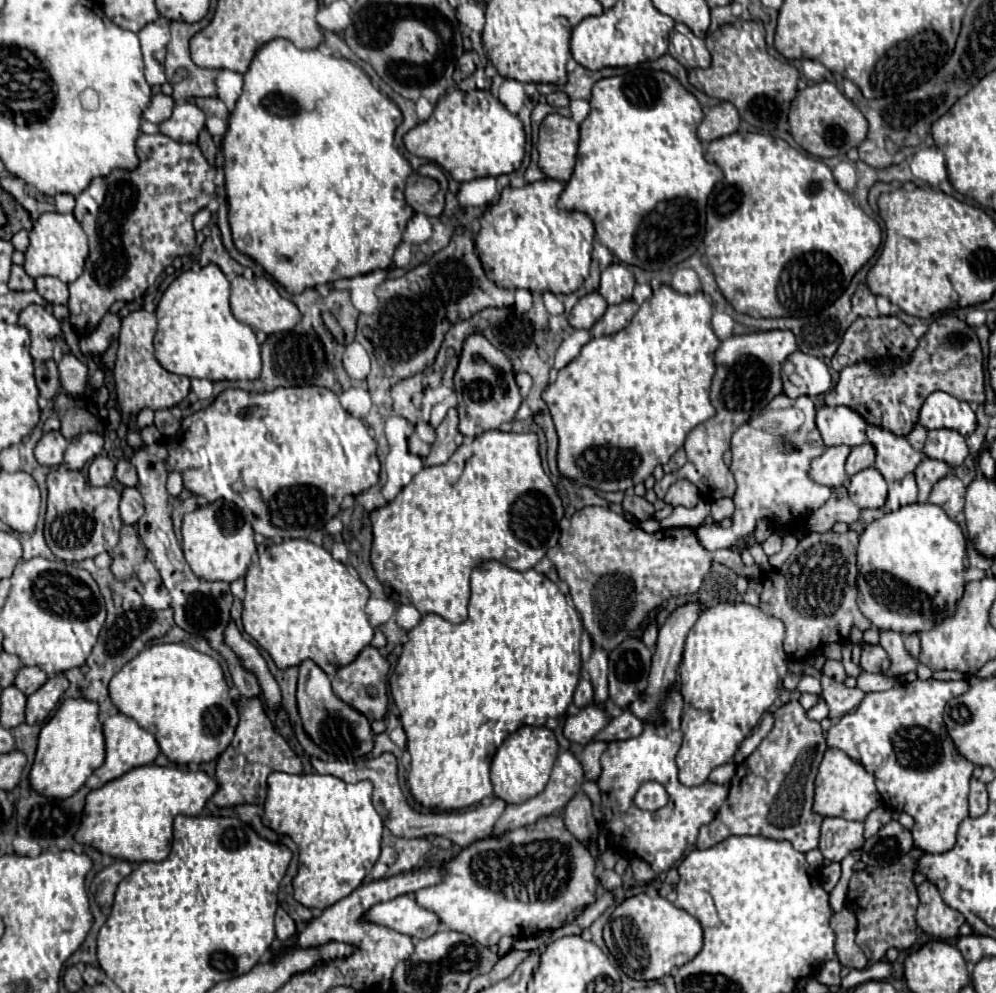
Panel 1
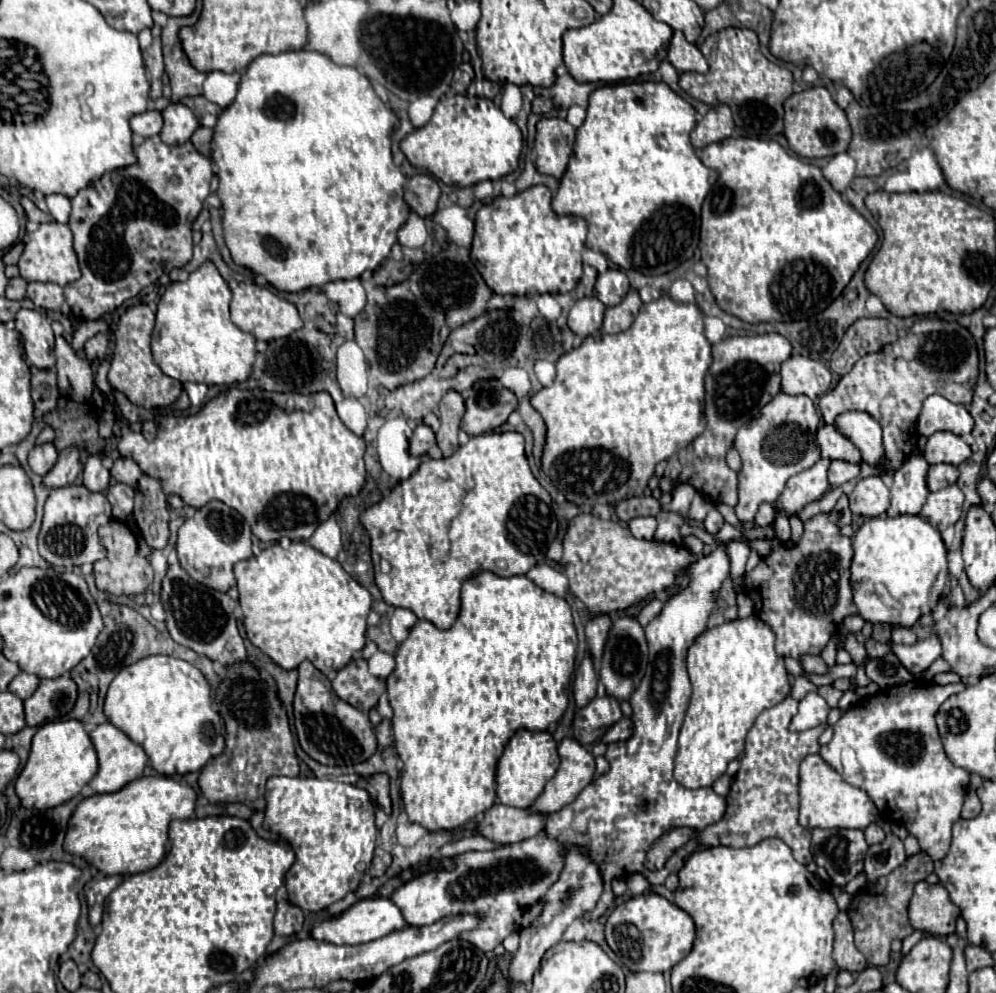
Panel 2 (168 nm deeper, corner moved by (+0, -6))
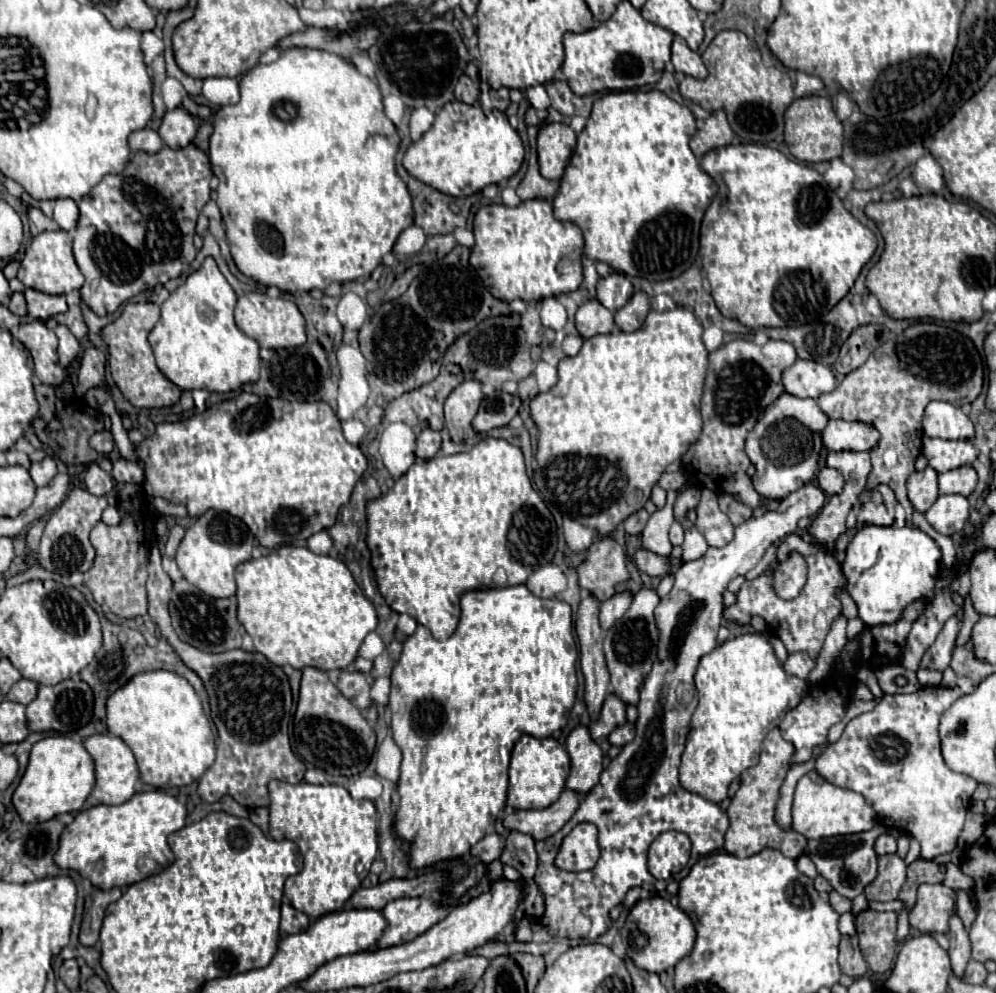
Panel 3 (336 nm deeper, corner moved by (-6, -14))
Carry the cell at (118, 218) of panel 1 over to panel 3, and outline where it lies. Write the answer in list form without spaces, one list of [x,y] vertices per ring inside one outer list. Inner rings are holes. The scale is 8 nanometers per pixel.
[[[193,143],[183,149],[163,147],[155,155],[137,151],[121,173],[105,175],[101,183],[95,185],[91,193],[79,201],[81,217],[75,229],[73,255],[85,277],[85,283],[81,287],[81,299],[97,315],[113,313],[123,301],[131,299],[133,295],[179,277],[183,269],[195,259],[195,223],[203,205],[211,199],[211,177],[213,171],[207,153],[197,149]]]

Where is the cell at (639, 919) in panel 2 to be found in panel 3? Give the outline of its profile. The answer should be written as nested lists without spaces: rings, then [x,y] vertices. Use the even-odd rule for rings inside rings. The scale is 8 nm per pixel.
[[[647,897],[639,899],[635,907],[631,907],[621,937],[623,943],[627,943],[627,955],[633,959],[633,963],[645,971],[661,973],[669,967],[675,967],[683,957],[687,957],[695,943],[695,927],[693,921],[675,907],[669,899],[663,897]]]

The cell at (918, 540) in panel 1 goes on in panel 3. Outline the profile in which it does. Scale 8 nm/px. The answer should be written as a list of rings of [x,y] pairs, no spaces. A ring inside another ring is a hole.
[[[861,527],[849,541],[841,563],[847,591],[857,603],[865,625],[887,625],[899,619],[901,611],[919,599],[935,593],[935,579],[941,567],[937,543],[917,527]]]

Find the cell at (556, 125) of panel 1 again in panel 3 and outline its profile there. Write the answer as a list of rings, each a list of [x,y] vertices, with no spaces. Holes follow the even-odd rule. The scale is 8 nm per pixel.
[[[547,123],[537,133],[539,171],[545,179],[559,181],[575,147],[575,131],[565,123]]]

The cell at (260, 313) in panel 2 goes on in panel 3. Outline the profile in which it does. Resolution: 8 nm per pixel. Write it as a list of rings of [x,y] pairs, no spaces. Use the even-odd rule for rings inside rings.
[[[249,293],[237,301],[235,307],[235,323],[237,327],[255,339],[259,347],[265,349],[285,349],[285,347],[299,347],[305,343],[305,319],[297,305],[287,299],[269,299],[261,293]]]

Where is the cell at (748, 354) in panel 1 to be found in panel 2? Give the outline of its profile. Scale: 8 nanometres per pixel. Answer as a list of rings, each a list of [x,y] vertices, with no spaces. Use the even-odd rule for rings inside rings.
[[[765,333],[765,335],[745,335],[729,337],[713,345],[713,363],[705,377],[705,417],[707,429],[703,435],[695,437],[681,453],[679,461],[683,471],[677,479],[661,479],[659,489],[671,493],[675,485],[687,483],[695,487],[701,495],[707,495],[715,505],[727,503],[737,505],[737,473],[727,467],[725,453],[731,449],[737,431],[757,417],[757,411],[781,391],[779,367],[785,359],[791,357],[791,343],[783,335]]]

